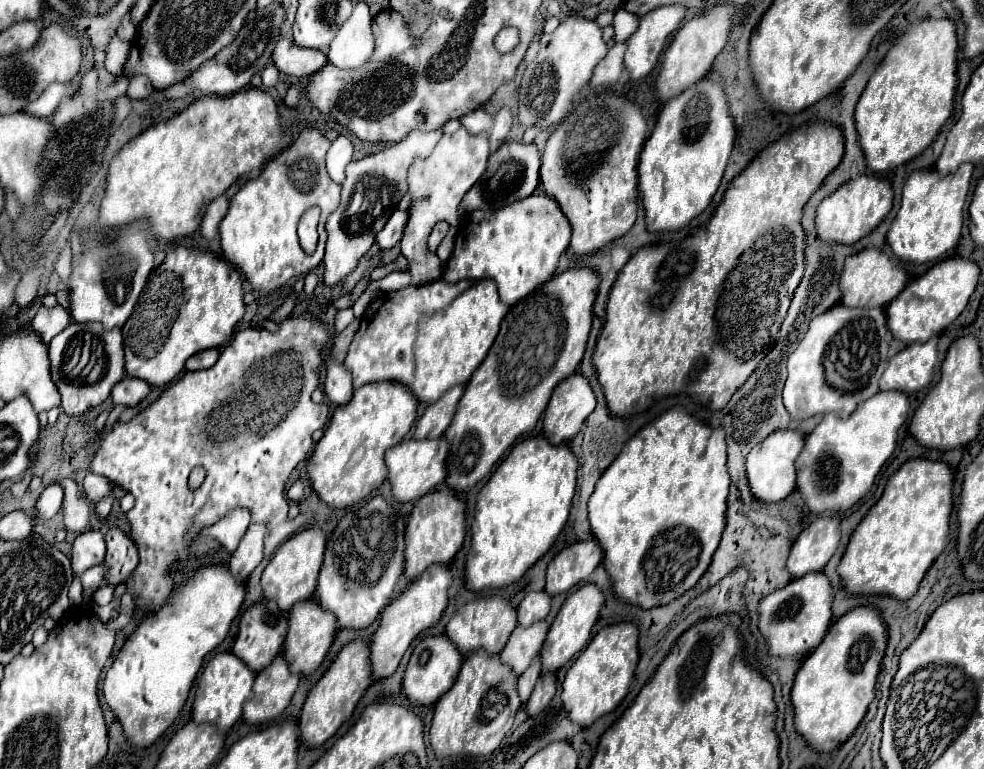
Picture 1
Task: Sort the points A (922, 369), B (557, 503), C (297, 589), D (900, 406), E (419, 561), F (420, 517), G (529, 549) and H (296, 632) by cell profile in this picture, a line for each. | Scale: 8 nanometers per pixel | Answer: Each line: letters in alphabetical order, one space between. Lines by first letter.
A
B G
C
D
E F
H

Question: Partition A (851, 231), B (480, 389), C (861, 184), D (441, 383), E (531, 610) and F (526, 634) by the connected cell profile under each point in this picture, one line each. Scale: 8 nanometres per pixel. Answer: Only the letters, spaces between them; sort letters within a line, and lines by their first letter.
A C
B
D
E
F

